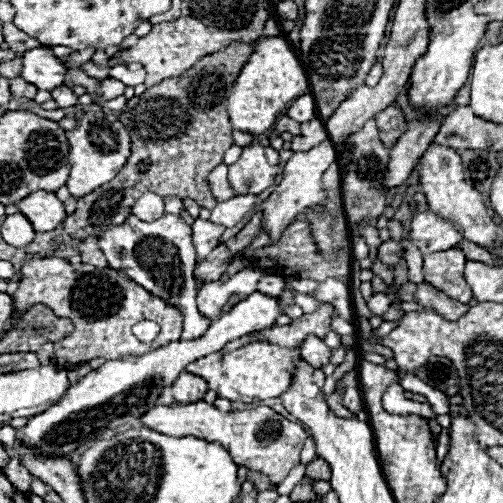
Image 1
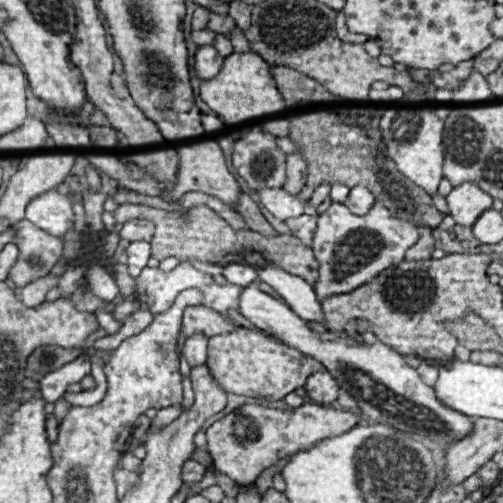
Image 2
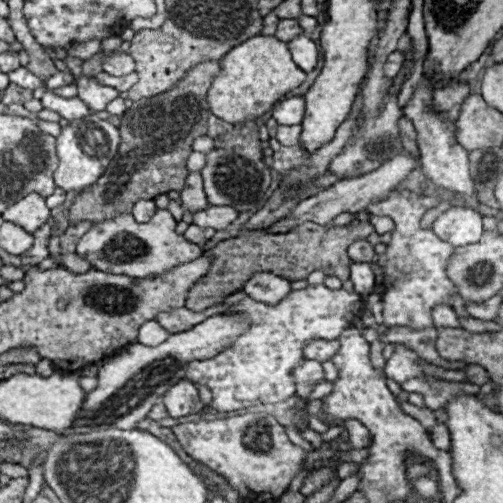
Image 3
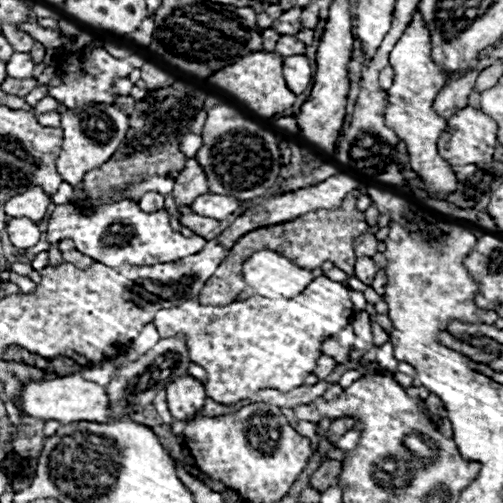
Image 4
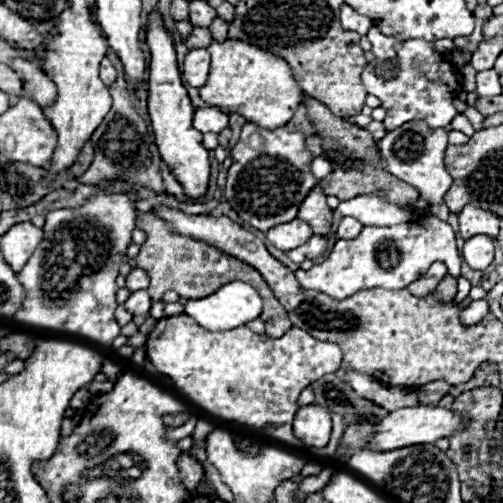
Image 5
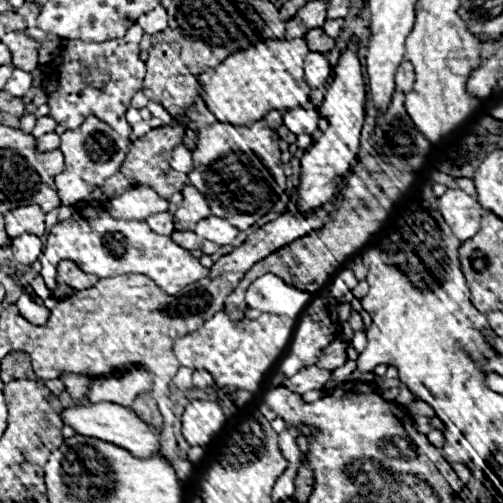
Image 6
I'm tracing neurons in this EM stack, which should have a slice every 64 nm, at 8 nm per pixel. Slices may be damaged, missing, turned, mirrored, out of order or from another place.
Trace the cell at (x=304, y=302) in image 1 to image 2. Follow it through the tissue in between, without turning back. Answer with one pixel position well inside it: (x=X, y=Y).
(x=142, y=372)

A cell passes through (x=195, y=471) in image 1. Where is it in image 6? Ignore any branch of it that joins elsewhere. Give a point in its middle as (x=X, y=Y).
(x=129, y=499)

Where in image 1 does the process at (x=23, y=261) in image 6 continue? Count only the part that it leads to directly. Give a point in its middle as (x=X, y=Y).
(x=18, y=231)

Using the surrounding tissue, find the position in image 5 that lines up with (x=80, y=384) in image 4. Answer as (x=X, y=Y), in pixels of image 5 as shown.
(x=418, y=408)

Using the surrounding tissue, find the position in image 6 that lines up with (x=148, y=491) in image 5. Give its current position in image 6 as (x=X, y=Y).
(x=346, y=496)

